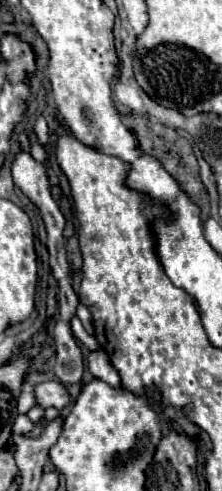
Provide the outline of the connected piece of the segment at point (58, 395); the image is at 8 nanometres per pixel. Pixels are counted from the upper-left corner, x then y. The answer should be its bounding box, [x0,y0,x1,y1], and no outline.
[35,381,69,409]

